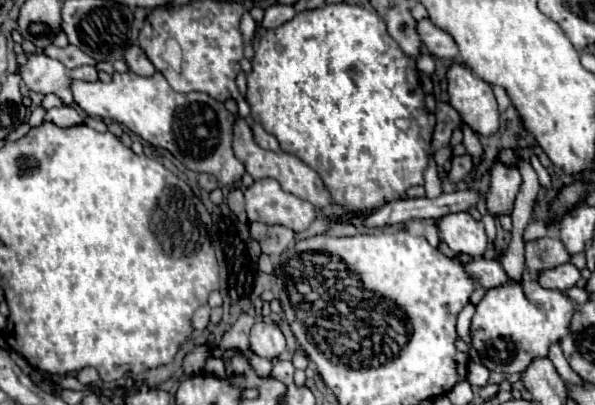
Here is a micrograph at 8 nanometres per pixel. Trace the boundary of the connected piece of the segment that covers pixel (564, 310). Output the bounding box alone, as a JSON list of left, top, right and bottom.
[472,242,576,372]

